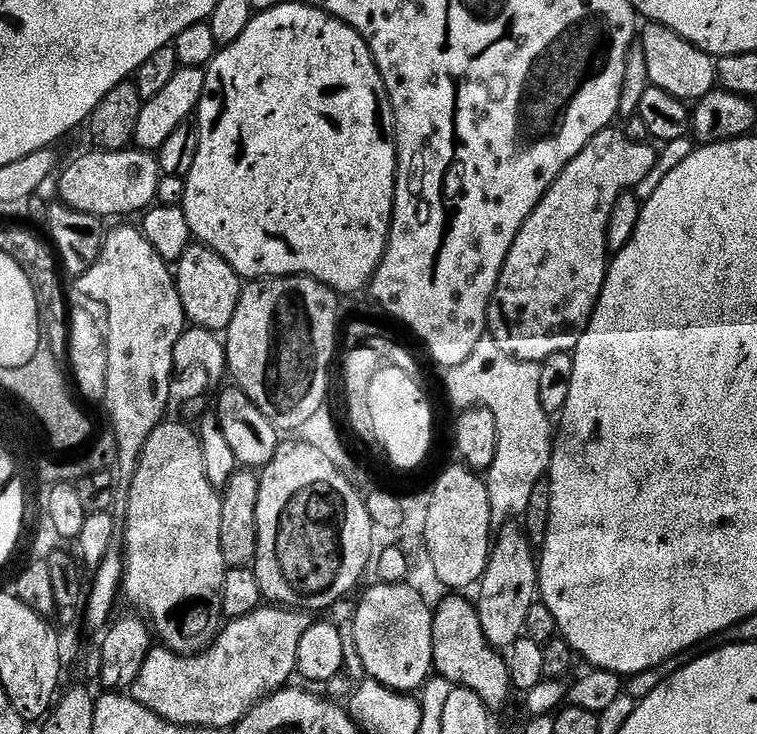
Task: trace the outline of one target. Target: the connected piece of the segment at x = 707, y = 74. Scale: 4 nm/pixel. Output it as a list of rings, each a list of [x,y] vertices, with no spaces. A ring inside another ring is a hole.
[[[645,23],[638,36],[638,52],[639,48],[641,54],[644,55],[647,83],[658,90],[664,90],[666,94],[676,99],[683,102],[695,102],[713,92],[717,87],[715,59],[698,46],[674,34],[674,30],[661,24]]]

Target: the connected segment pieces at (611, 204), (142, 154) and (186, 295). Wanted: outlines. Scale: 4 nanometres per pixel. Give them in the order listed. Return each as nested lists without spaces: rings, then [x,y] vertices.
[[[619,127],[603,128],[586,145],[582,150],[582,154],[578,154],[578,158],[574,158],[574,162],[570,162],[570,166],[566,166],[566,170],[562,170],[562,174],[558,174],[554,186],[550,186],[548,193],[542,198],[542,202],[538,202],[538,206],[532,211],[530,218],[526,218],[522,230],[518,230],[518,238],[514,238],[514,246],[510,246],[510,254],[506,254],[506,262],[502,266],[502,274],[498,278],[498,286],[494,290],[491,302],[488,303],[488,332],[492,340],[498,342],[498,346],[502,346],[502,350],[506,350],[506,354],[510,354],[514,358],[525,360],[526,362],[541,362],[554,354],[575,352],[578,342],[582,338],[582,334],[587,332],[588,324],[592,321],[592,315],[596,309],[598,298],[602,294],[602,286],[608,273],[610,263],[610,251],[608,252],[608,223],[612,220],[612,211],[615,210],[616,203],[619,202],[620,195],[623,192],[631,193],[638,186],[638,182],[642,182],[642,178],[646,178],[646,174],[657,171],[656,152],[651,146],[653,145],[648,142],[645,144],[630,142],[626,138],[624,131]]]
[[[129,146],[124,151],[107,152],[91,150],[85,156],[80,156],[60,176],[59,203],[70,206],[74,210],[82,210],[82,214],[90,214],[101,218],[108,216],[132,216],[143,213],[157,203],[158,182],[161,178],[160,162],[153,153],[143,151],[135,146]]]
[[[189,244],[186,254],[175,261],[176,289],[184,307],[184,315],[195,327],[207,328],[215,334],[223,333],[230,326],[234,310],[238,307],[242,278],[219,254],[205,244]]]

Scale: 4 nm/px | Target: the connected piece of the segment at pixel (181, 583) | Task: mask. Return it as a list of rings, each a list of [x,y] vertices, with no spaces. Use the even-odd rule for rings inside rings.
[[[161,422],[150,434],[146,446],[142,450],[142,458],[138,462],[138,470],[134,474],[134,482],[130,486],[130,506],[126,510],[126,518],[122,521],[122,551],[124,554],[124,587],[123,599],[133,604],[137,613],[143,614],[149,625],[154,629],[159,643],[171,652],[177,652],[180,656],[193,656],[199,652],[205,652],[211,644],[216,643],[220,629],[225,623],[226,617],[222,610],[222,586],[226,565],[222,558],[222,502],[221,493],[206,478],[206,470],[202,466],[202,446],[200,437],[192,432],[184,424],[168,424]]]

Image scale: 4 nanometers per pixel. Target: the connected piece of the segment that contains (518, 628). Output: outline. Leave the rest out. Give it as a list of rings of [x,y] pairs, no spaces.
[[[501,527],[495,537],[492,551],[488,554],[484,576],[478,585],[480,601],[477,599],[474,604],[481,620],[482,633],[492,648],[507,650],[515,640],[525,635],[526,616],[532,604],[538,600],[539,587],[538,556],[523,527]]]

